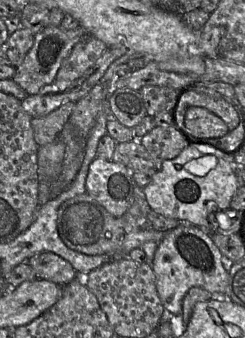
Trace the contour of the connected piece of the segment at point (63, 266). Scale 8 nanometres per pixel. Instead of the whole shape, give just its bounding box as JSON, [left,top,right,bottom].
[27,252,77,286]

